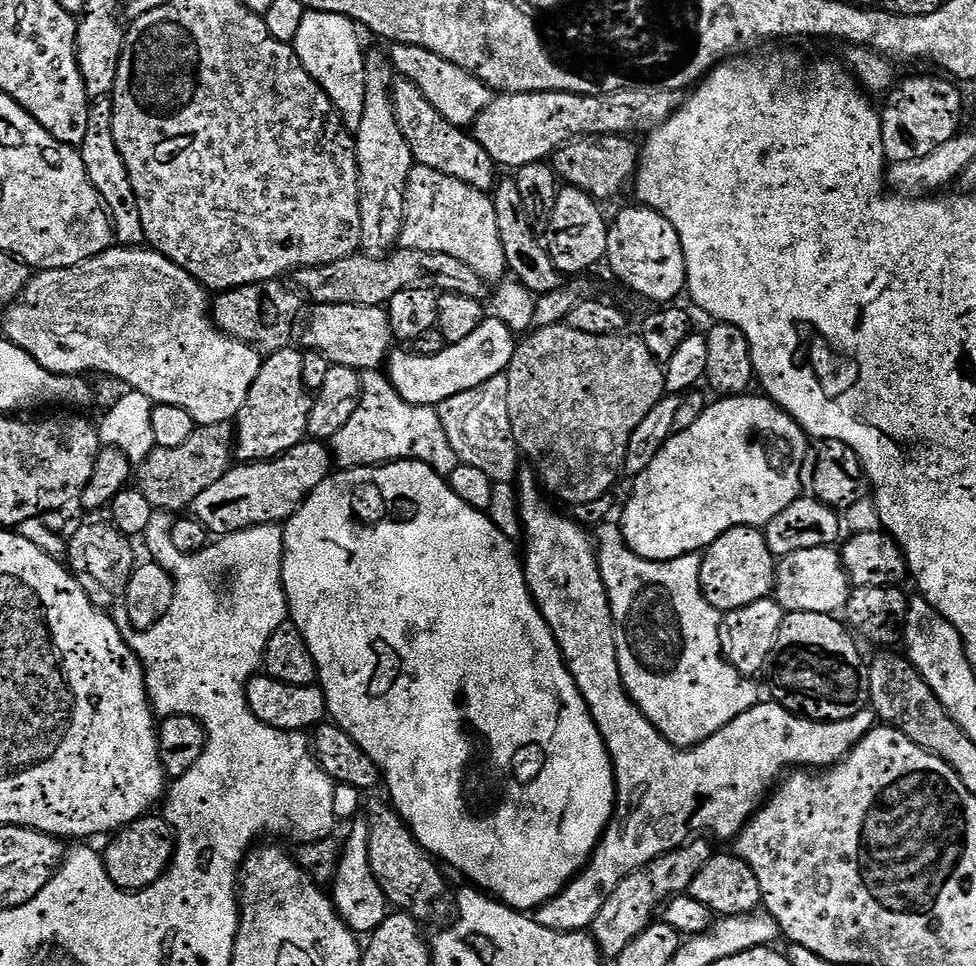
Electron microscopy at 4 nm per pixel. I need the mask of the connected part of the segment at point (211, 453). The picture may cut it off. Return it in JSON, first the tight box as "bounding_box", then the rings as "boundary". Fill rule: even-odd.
{"bounding_box":[138,424,234,513],"boundary":[[[210,424],[193,430],[190,438],[182,442],[182,446],[153,447],[151,451],[140,468],[138,491],[157,513],[183,513],[192,505],[194,498],[198,498],[198,494],[206,490],[206,486],[214,486],[214,482],[218,482],[218,478],[222,478],[228,471],[228,458],[230,460],[234,454],[234,440],[225,425]],[[179,464],[181,468],[176,468]]]}

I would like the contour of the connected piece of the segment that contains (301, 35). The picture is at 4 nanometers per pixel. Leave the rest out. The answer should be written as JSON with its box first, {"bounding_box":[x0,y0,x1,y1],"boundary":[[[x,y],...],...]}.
{"bounding_box":[294,11,366,134],"boundary":[[[305,11],[303,25],[294,41],[295,59],[300,59],[305,70],[320,83],[321,90],[332,99],[333,106],[340,111],[345,126],[352,134],[360,129],[362,122],[366,79],[366,52],[365,49],[360,49],[356,32],[358,33],[357,25],[343,16]]]}

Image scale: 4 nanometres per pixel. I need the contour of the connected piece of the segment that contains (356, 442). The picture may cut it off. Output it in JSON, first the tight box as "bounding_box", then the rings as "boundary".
{"bounding_box":[330,375,454,470],"boundary":[[[373,375],[372,381],[363,385],[350,422],[338,430],[330,441],[330,456],[340,463],[341,469],[379,466],[398,460],[417,460],[437,470],[453,467],[454,455],[448,436],[439,424],[435,407],[407,404],[383,375]]]}

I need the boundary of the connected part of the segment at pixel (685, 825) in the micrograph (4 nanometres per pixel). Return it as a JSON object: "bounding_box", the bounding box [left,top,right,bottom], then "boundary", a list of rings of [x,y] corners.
{"bounding_box":[535,702,874,932],"boundary":[[[775,702],[767,703],[756,704],[713,736],[708,736],[701,744],[680,750],[680,764],[676,764],[672,772],[620,772],[618,798],[620,812],[616,812],[616,824],[612,824],[612,832],[608,832],[607,838],[600,838],[599,844],[592,849],[592,855],[587,857],[579,873],[581,876],[577,875],[563,891],[535,909],[536,923],[555,932],[579,932],[591,929],[592,920],[598,914],[598,910],[602,910],[602,906],[619,884],[623,884],[624,879],[632,875],[637,868],[643,868],[651,860],[656,860],[664,853],[679,848],[689,839],[688,831],[691,828],[709,828],[714,835],[731,841],[757,811],[758,805],[765,799],[769,789],[777,783],[781,775],[779,772],[783,768],[823,770],[835,766],[874,727],[873,713],[868,710],[861,710],[845,720],[817,722],[797,718]]]}

